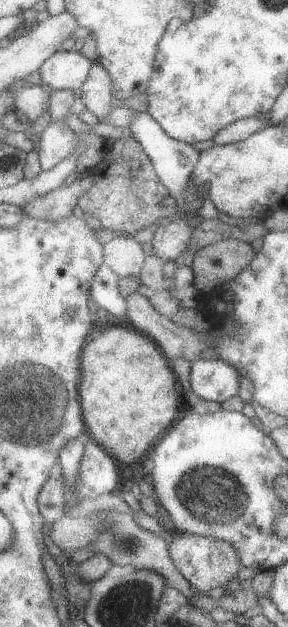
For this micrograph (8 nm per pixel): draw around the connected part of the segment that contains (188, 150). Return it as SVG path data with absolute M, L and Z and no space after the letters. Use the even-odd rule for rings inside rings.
M145 112L133 114L128 128L131 130L131 134L133 134L132 139L137 140L141 150L147 154L153 170L155 170L155 174L157 174L157 178L159 178L161 184L167 188L169 197L174 198L175 202L177 202L184 211L187 211L191 206L188 206L185 200L191 200L193 196L189 196L189 194L185 196L185 182L188 180L189 174L191 174L197 163L197 150L195 150L193 145L185 144L174 140L171 136L167 136L159 127L159 124Z

